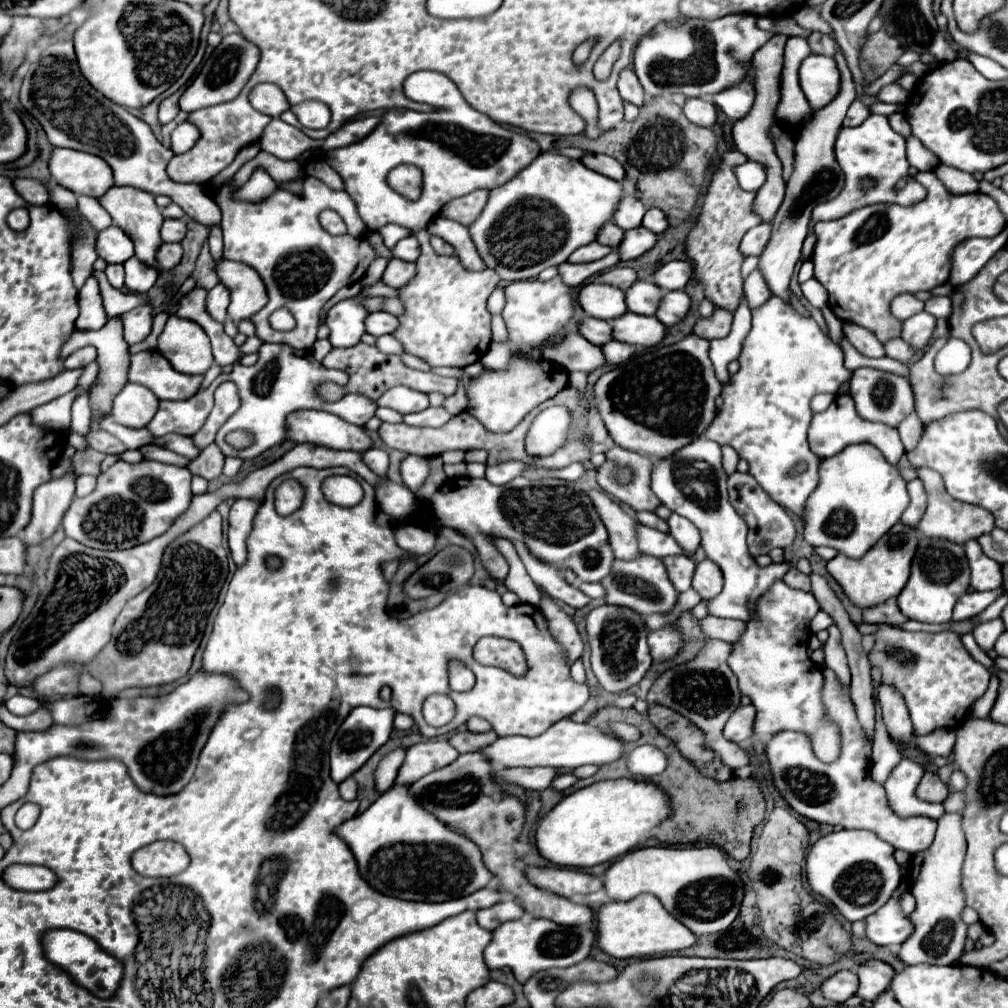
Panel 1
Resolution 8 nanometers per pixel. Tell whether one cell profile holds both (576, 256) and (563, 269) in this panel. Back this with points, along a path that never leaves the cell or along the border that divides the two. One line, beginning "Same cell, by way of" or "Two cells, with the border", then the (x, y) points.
Two cells, with the border (568, 261), (571, 263), (595, 262), (596, 260), (600, 260), (600, 258), (604, 258), (604, 256), (610, 254), (610, 252), (612, 252), (613, 249)

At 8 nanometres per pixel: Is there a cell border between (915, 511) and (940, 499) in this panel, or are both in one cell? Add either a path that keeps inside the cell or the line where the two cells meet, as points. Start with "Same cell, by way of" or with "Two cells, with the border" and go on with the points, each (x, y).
Two cells, with the border (916, 529), (919, 526), (920, 520), (924, 517), (925, 511), (927, 510), (927, 494), (923, 482), (917, 477)

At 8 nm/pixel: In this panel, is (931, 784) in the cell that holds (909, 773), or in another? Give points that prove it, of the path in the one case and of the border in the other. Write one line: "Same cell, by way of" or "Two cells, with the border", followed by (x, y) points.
Two cells, with the border (925, 771), (924, 777), (921, 779), (920, 785), (917, 787), (916, 796), (918, 798), (921, 798), (922, 800), (925, 800), (926, 802), (942, 803)

